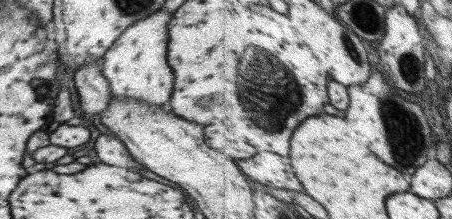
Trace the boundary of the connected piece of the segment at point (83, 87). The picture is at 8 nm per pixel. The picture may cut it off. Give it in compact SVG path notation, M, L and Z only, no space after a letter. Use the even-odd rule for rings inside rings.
M102 59L87 62L74 73L73 77L81 109L89 115L101 113L108 106L111 97L110 85L101 71L101 63Z

